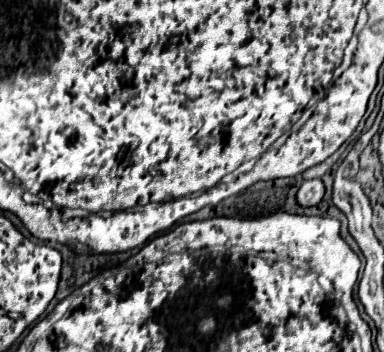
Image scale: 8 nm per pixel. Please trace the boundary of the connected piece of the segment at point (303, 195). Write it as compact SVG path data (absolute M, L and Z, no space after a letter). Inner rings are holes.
M308 180L300 186L298 194L296 194L296 200L300 206L314 206L322 200L324 196L324 184L322 180Z

